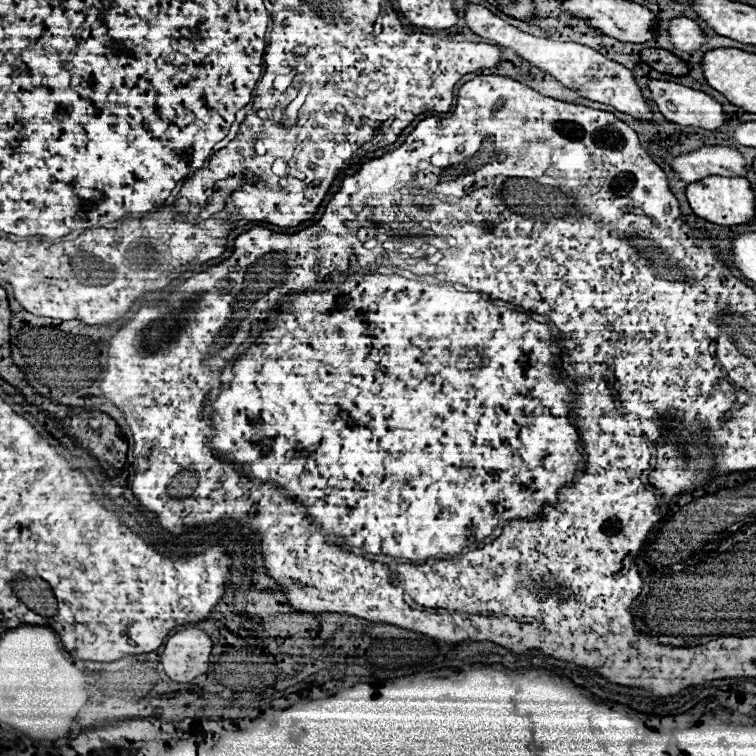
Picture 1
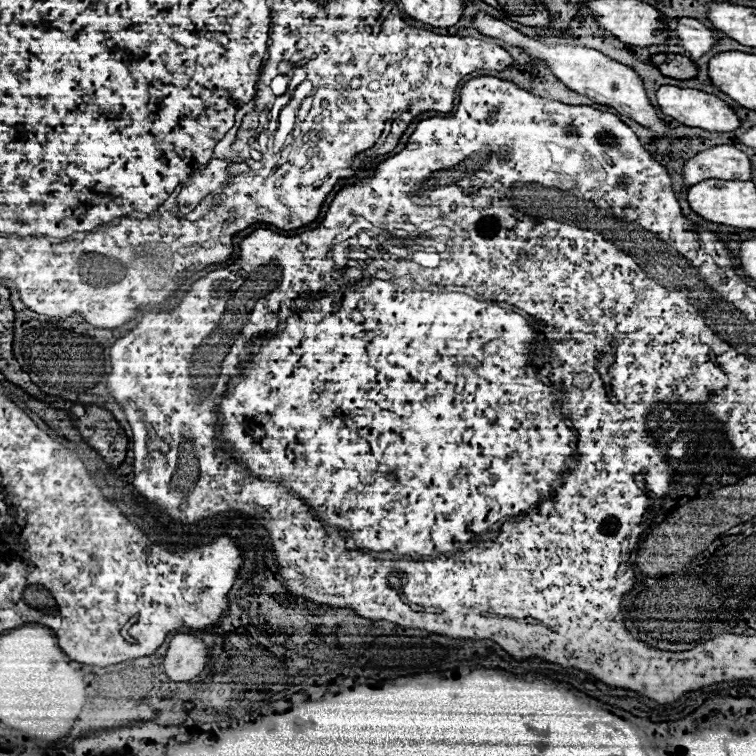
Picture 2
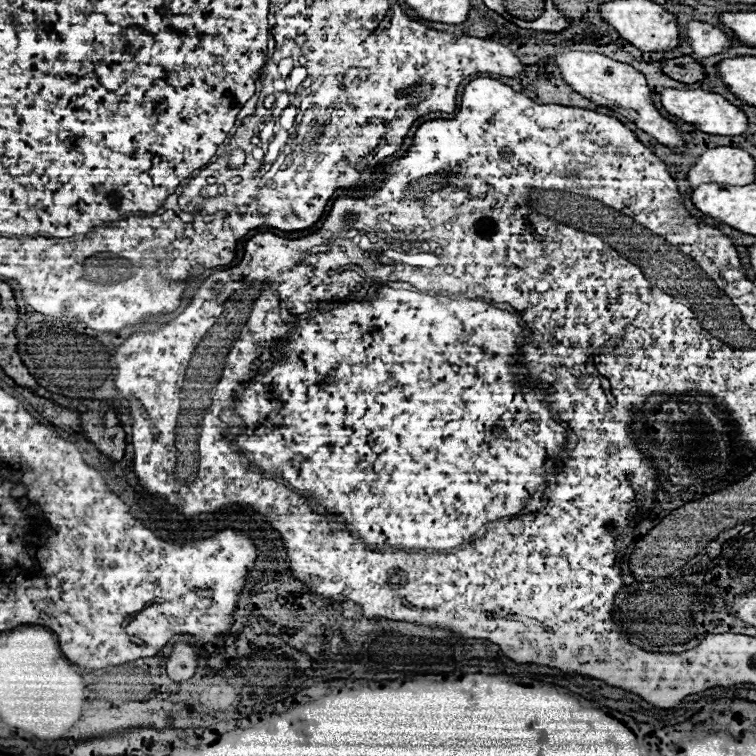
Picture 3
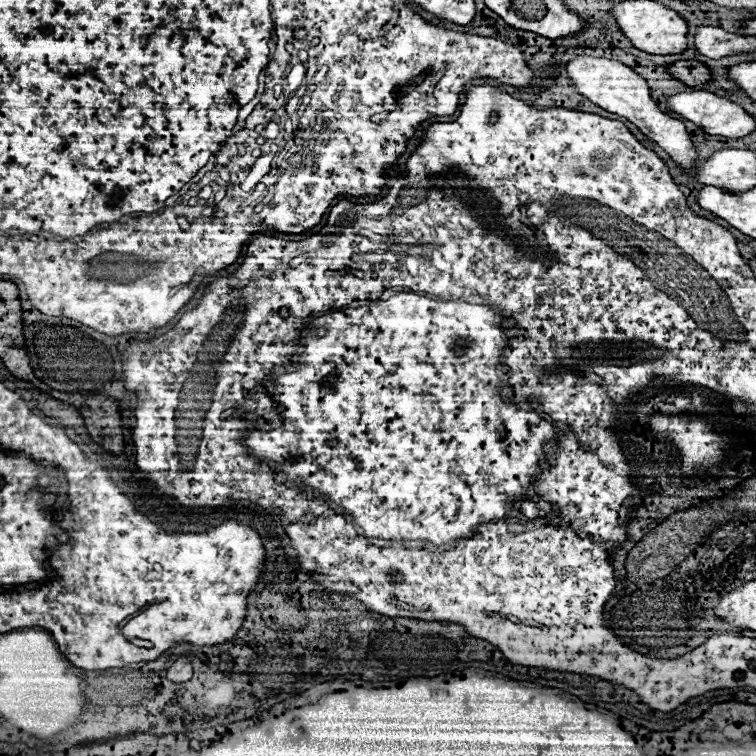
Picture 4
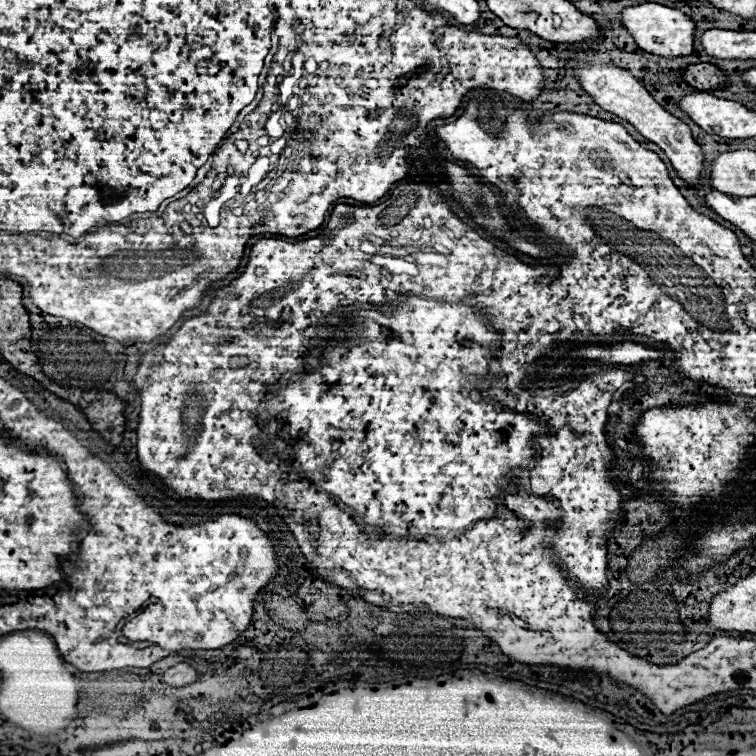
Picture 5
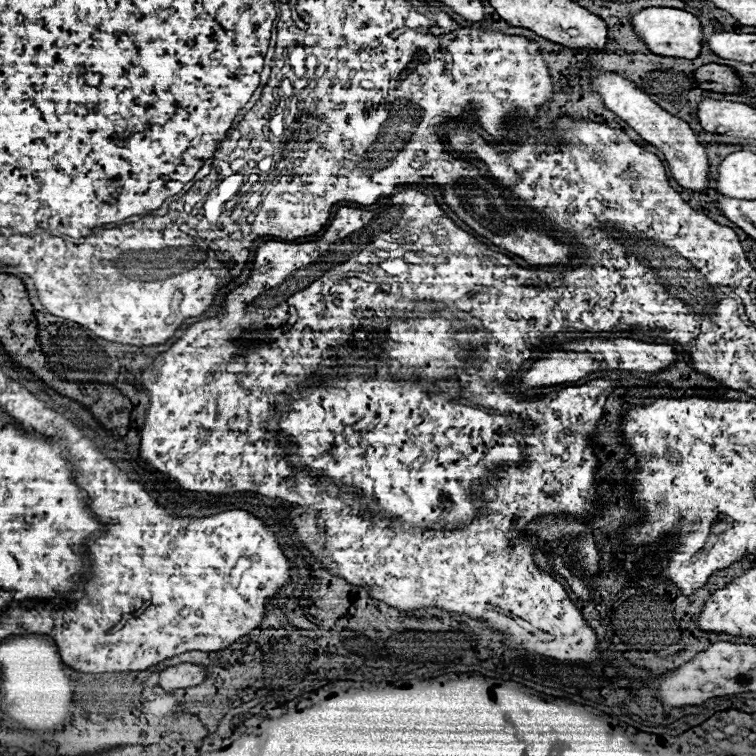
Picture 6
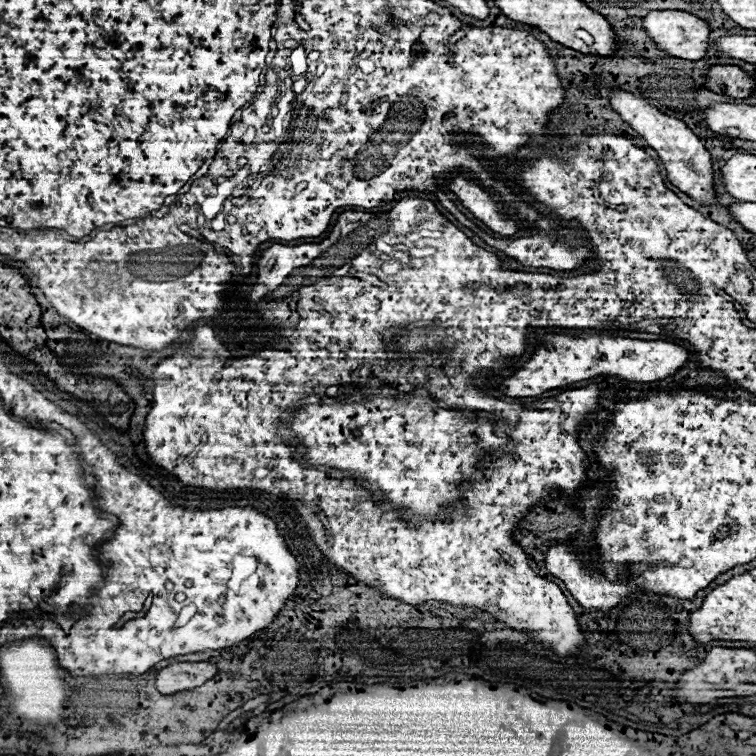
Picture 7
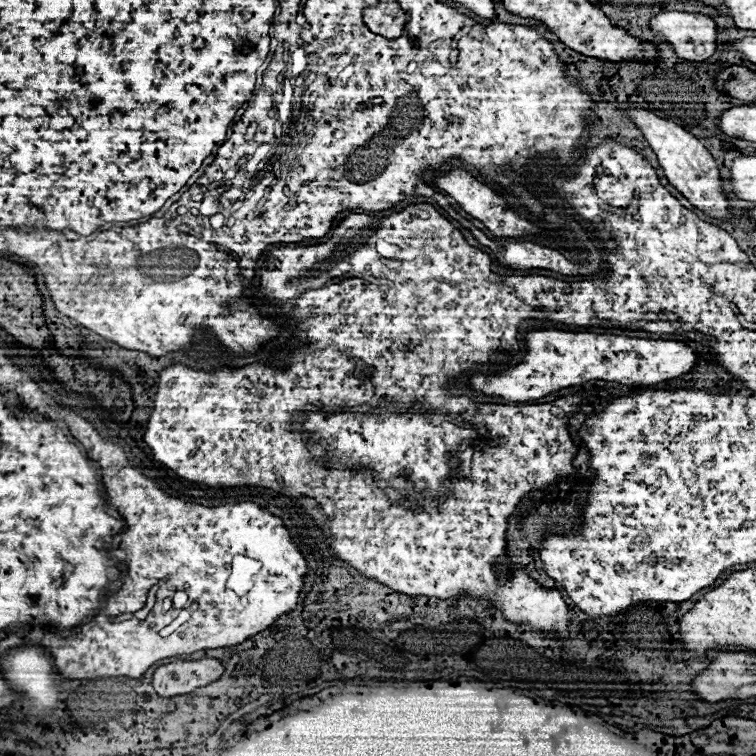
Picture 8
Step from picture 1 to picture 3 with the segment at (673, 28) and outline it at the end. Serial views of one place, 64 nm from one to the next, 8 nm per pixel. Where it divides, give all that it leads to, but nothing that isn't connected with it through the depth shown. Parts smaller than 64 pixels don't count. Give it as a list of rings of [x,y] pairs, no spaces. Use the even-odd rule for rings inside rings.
[[[690,22],[684,26],[684,32],[694,48],[694,58],[708,58],[726,52],[732,46],[732,40],[726,32],[704,22]]]

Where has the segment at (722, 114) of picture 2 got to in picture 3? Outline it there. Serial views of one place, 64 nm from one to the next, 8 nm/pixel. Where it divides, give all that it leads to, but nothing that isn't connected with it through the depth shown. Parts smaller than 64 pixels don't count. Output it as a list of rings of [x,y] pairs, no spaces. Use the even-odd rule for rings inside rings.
[[[668,88],[662,92],[662,104],[664,108],[686,120],[688,124],[694,124],[698,130],[716,134],[716,136],[742,136],[748,130],[748,116],[734,104],[730,104],[724,96],[714,94],[714,92],[704,92],[704,90],[674,90]]]

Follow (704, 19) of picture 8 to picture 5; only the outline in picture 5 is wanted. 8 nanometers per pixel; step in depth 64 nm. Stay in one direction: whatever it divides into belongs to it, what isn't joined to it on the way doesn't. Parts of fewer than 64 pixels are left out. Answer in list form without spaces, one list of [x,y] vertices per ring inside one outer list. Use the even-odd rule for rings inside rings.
[[[646,2],[640,6],[626,8],[622,12],[622,22],[636,40],[638,48],[656,54],[656,56],[690,56],[694,54],[694,34],[696,34],[696,24],[690,16],[676,8],[668,8],[662,4]]]

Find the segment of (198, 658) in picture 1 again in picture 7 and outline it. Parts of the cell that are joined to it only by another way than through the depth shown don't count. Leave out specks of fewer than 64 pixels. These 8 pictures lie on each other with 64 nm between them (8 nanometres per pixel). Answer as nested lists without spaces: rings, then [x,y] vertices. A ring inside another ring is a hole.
[[[178,662],[162,668],[156,674],[156,688],[164,696],[186,692],[202,686],[218,674],[218,666],[210,662]]]

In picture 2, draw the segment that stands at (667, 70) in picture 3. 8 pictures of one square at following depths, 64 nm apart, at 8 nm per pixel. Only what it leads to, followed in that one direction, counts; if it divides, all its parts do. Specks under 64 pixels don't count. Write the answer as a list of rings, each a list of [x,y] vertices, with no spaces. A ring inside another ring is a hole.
[[[656,54],[652,56],[652,62],[664,76],[670,76],[676,80],[694,80],[698,76],[698,66],[686,56]]]

